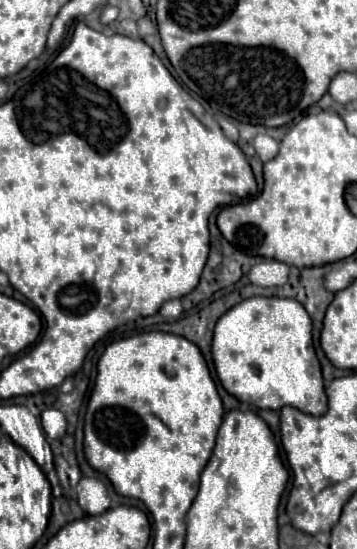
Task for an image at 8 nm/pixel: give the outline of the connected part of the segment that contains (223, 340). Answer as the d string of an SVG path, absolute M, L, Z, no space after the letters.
M256 296L232 306L222 314L214 326L212 338L212 358L216 366L216 376L236 400L246 402L260 410L280 410L282 406L298 408L310 416L322 416L328 408L328 398L324 394L322 372L312 346L312 322L304 306L294 298L266 298Z

